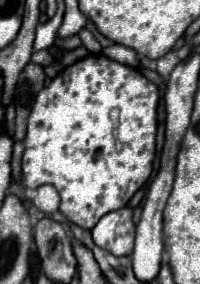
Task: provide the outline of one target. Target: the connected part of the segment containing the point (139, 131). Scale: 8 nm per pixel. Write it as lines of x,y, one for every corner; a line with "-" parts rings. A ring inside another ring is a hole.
86,56
74,62
58,72
52,84
36,96
24,138
22,184
28,188
52,184
62,198
60,212
80,228
92,230
100,216
124,208
134,192
150,178
156,154
156,104
158,88
138,70
106,56
-
112,108
120,108
120,124
116,130
112,130
110,120

